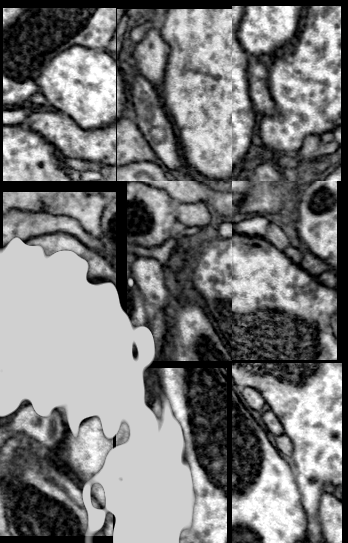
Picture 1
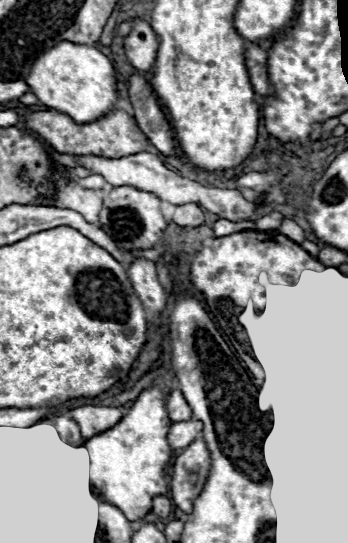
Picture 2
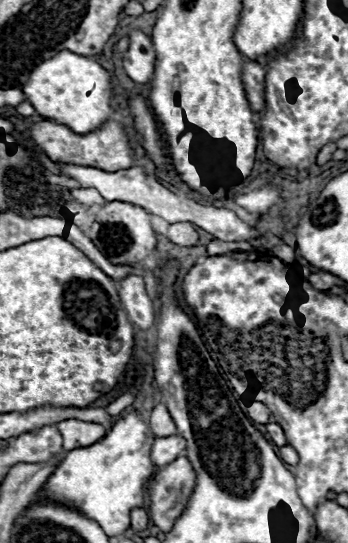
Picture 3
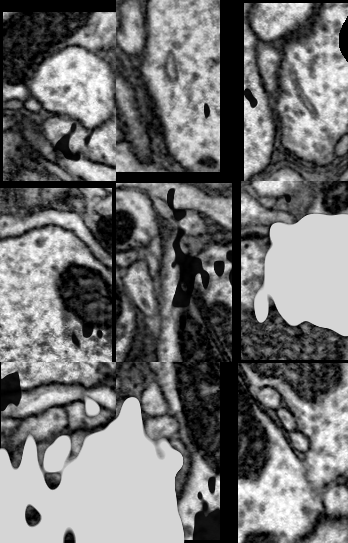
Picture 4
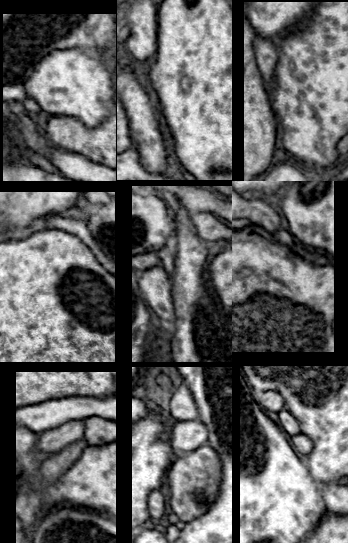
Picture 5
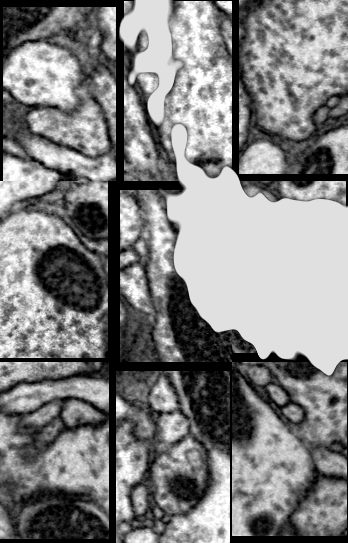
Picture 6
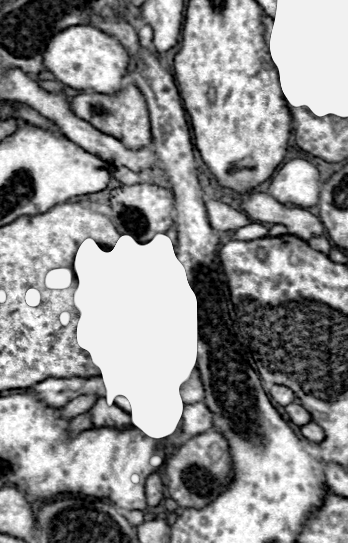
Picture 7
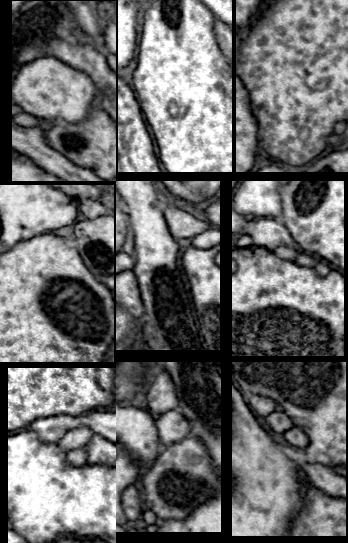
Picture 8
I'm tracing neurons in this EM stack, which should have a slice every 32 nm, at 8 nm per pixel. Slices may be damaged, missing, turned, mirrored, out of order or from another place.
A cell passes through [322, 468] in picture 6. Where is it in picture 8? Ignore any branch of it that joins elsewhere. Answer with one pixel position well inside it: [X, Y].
[331, 485]

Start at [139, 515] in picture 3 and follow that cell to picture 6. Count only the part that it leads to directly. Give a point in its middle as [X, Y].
[140, 497]

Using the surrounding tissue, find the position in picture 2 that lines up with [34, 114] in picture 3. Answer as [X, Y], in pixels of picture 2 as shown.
[36, 104]

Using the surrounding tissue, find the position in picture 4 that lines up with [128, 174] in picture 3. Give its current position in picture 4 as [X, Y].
[122, 150]

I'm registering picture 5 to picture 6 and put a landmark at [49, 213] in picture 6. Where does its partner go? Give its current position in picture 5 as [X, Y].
[71, 232]

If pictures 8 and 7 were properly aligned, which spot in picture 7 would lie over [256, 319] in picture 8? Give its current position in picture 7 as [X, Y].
[285, 309]

